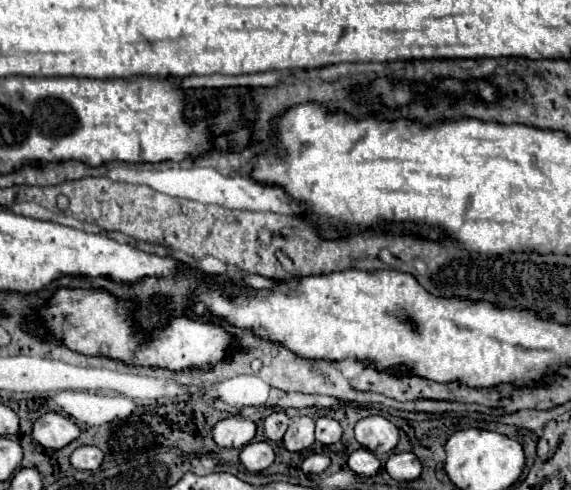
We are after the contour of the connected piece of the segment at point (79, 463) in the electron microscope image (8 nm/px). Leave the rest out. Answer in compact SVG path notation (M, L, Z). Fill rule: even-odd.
M80 446L70 456L70 462L76 470L98 470L102 460L104 460L104 454L96 446Z

